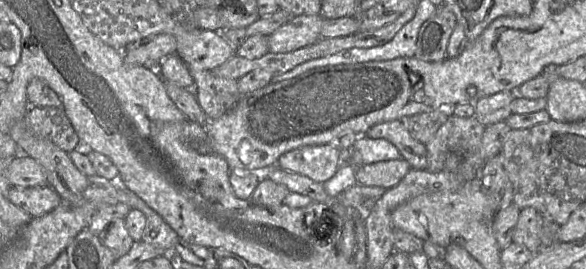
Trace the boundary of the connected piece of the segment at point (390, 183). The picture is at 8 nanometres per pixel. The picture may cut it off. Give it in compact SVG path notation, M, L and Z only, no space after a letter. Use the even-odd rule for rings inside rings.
M404 158L379 161L366 165L357 165L354 162L352 163L356 167L357 183L365 186L384 187L387 190L397 185L411 170L410 164Z

